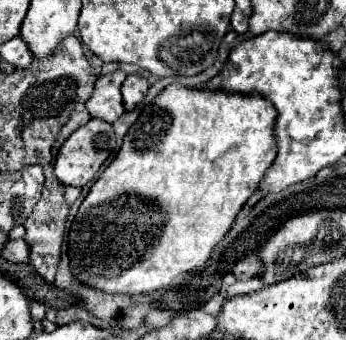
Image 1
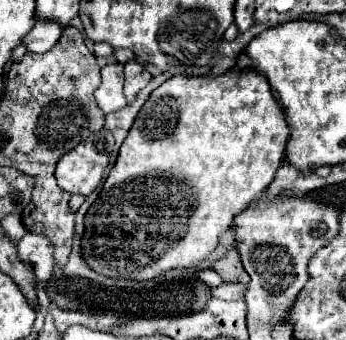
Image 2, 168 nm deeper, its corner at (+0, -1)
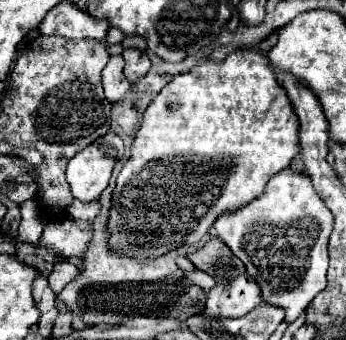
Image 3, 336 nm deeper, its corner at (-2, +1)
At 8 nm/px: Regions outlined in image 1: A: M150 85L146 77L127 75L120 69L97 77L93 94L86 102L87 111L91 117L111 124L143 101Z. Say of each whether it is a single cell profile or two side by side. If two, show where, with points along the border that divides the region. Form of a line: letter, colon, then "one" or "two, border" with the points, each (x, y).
A: two, border (128, 75), (120, 87), (122, 106), (125, 111)

